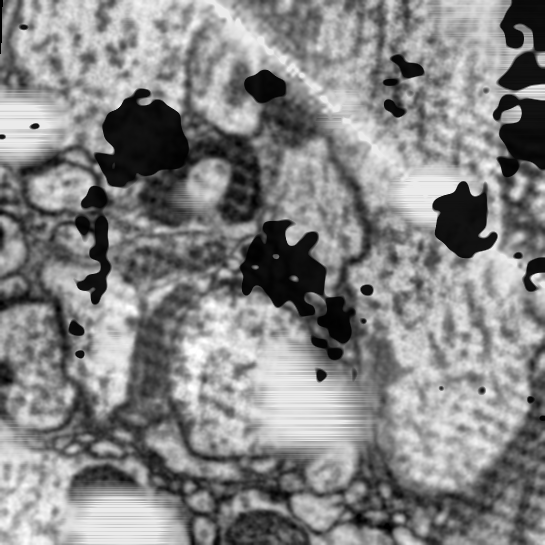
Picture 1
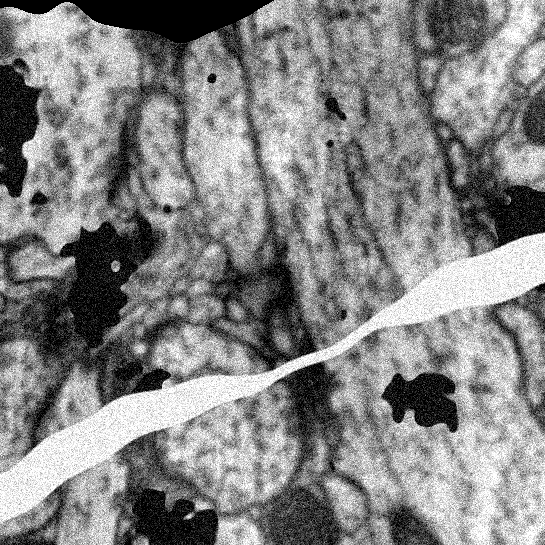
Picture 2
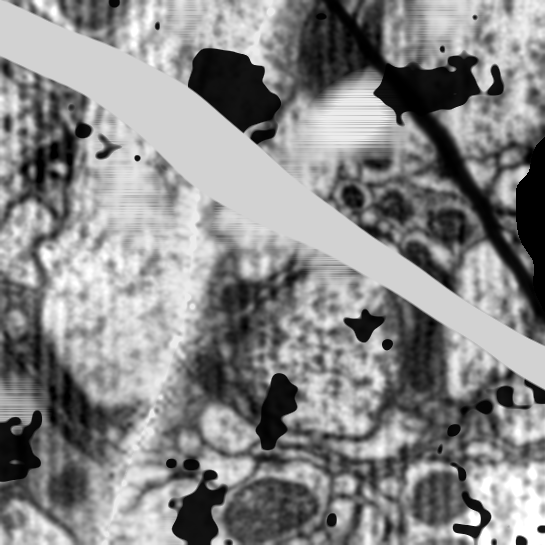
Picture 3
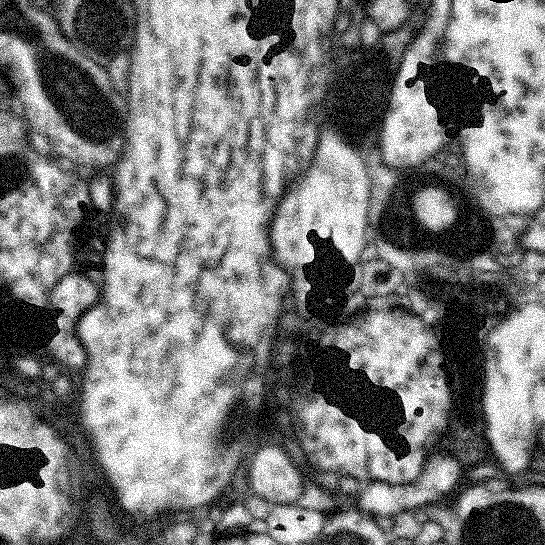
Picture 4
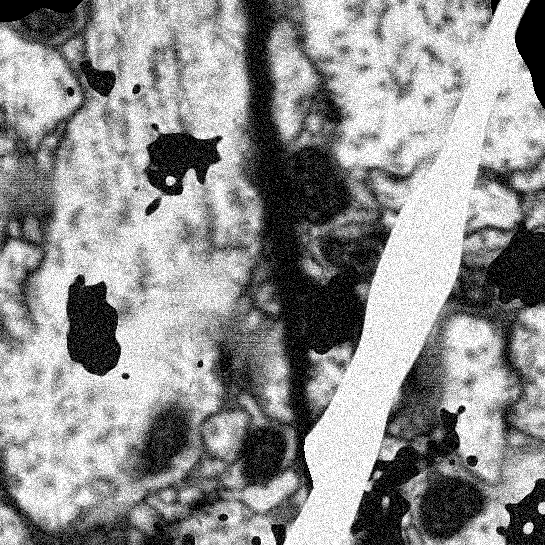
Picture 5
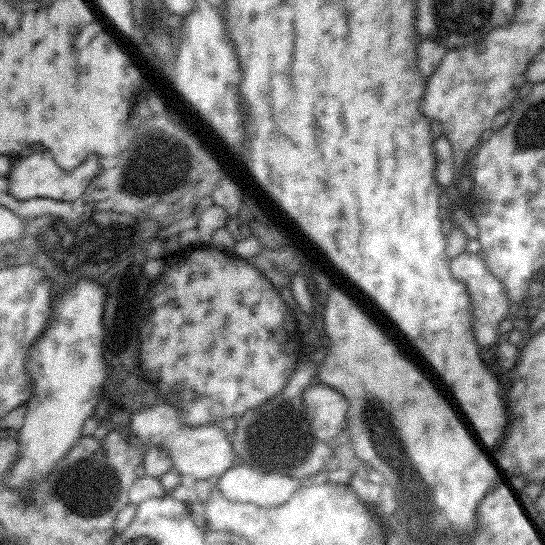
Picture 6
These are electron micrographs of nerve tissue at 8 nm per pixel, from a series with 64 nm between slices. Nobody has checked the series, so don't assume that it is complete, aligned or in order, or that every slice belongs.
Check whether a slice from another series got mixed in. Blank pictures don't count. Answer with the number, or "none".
none

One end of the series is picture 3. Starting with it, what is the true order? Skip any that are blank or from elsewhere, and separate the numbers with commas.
3, 1, 4, 5, 6, 2

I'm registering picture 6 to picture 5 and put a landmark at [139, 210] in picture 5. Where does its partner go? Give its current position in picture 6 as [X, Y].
[370, 220]

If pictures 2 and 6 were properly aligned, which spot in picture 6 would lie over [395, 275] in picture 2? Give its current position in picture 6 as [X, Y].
[367, 255]

